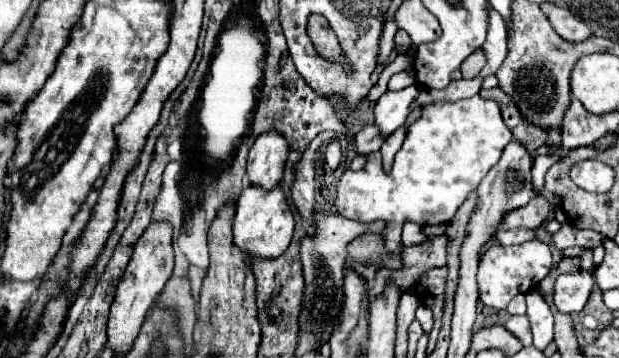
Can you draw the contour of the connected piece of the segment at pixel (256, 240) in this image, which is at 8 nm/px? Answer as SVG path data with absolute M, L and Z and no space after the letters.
M248 185L238 203L236 203L236 215L234 215L234 243L240 251L244 251L250 259L276 259L280 257L292 239L294 231L294 217L290 213L290 207L286 203L286 197L276 185L272 191L264 191L256 185Z

